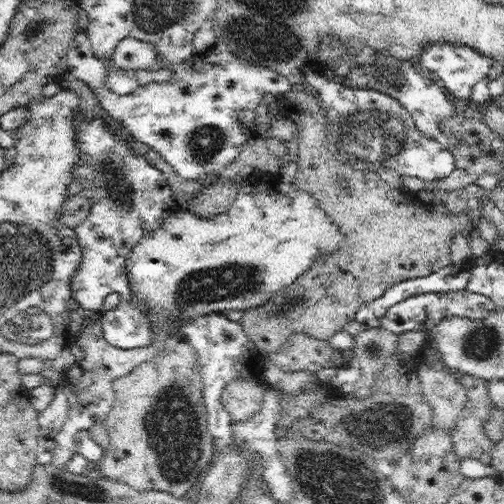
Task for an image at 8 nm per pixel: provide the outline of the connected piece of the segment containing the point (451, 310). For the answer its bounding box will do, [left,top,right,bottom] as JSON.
[381,290,494,335]

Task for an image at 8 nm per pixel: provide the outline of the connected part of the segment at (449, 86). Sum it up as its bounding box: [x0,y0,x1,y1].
[416,42,493,102]

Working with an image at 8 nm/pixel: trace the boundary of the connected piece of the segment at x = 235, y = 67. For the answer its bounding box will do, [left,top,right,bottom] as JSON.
[67,30,292,182]

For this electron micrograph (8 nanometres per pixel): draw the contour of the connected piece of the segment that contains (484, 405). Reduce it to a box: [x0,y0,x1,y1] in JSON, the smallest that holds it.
[450,369,496,465]

